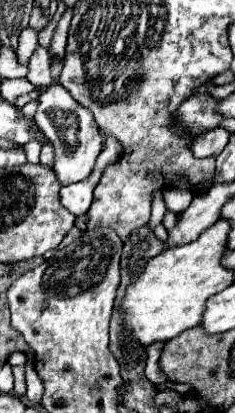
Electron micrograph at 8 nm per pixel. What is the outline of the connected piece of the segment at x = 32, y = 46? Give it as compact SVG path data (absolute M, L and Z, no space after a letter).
M30 26L22 30L20 38L18 38L18 64L20 66L28 66L28 60L30 56L36 52L36 48L40 46L38 44L38 30L32 30Z

